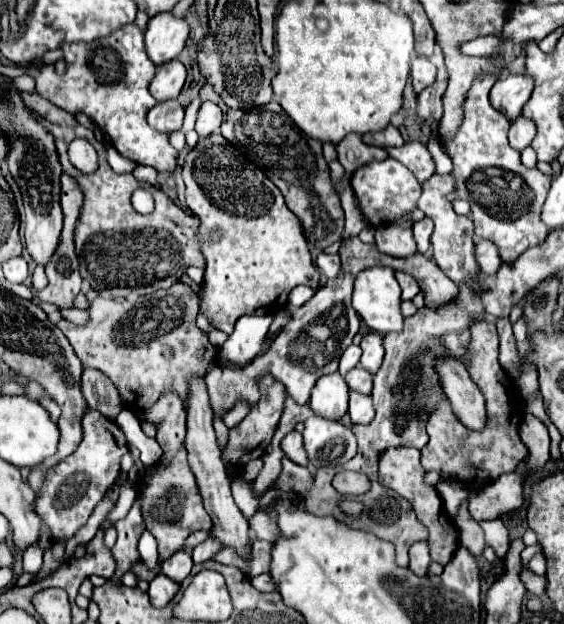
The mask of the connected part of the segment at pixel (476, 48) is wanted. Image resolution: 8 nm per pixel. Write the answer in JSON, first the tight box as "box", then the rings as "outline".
{"box":[461,36,499,56],"outline":[[[495,36],[493,38],[477,38],[477,40],[471,40],[461,46],[461,52],[469,54],[469,56],[491,56],[497,50],[499,50],[499,42]]]}

